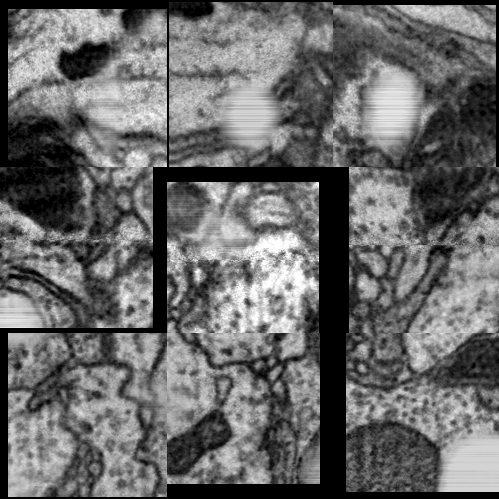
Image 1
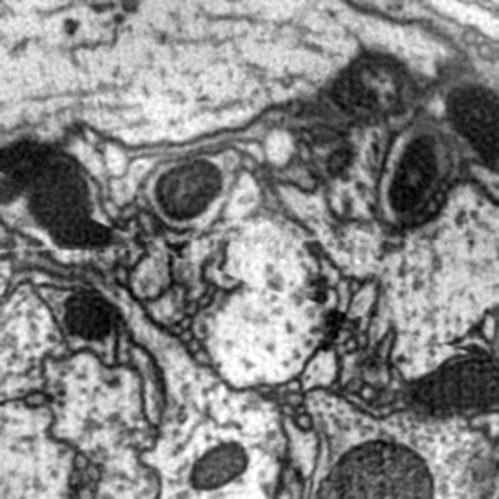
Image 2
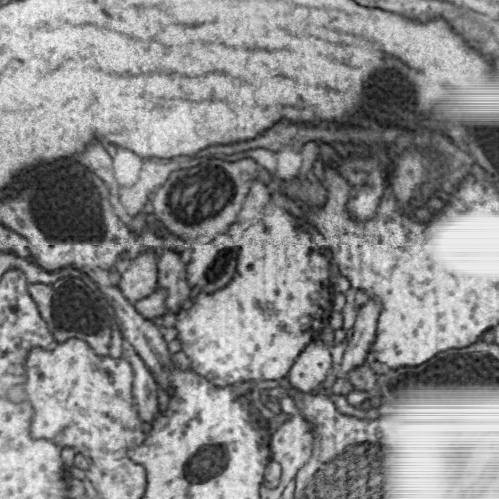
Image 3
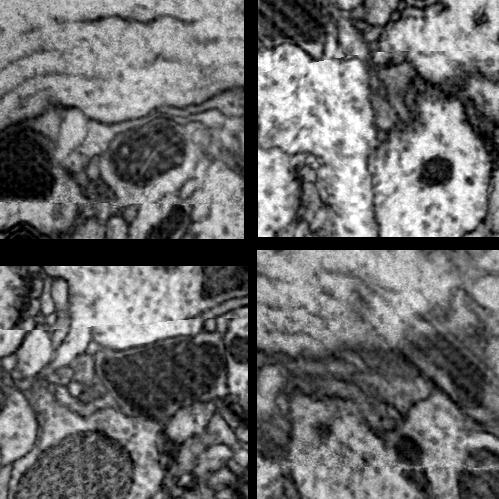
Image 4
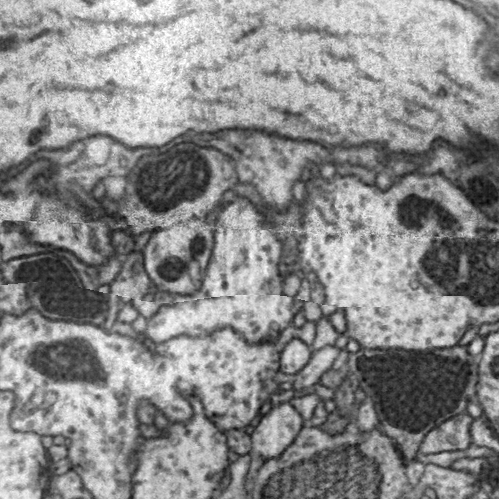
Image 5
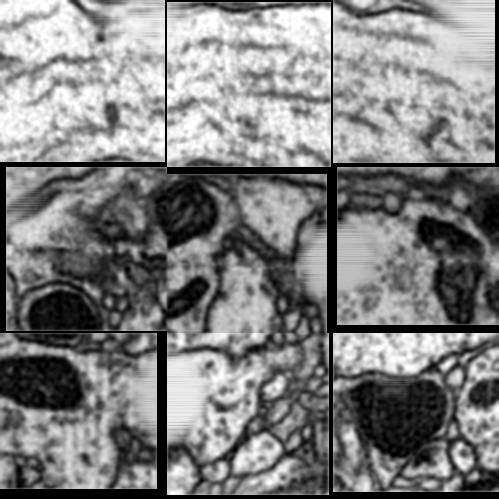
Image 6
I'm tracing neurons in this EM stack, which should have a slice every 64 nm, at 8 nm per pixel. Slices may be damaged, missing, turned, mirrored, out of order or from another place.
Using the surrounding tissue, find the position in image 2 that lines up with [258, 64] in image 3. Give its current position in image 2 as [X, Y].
[247, 59]

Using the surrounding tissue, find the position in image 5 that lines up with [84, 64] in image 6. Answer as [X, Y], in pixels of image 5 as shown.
[76, 41]

